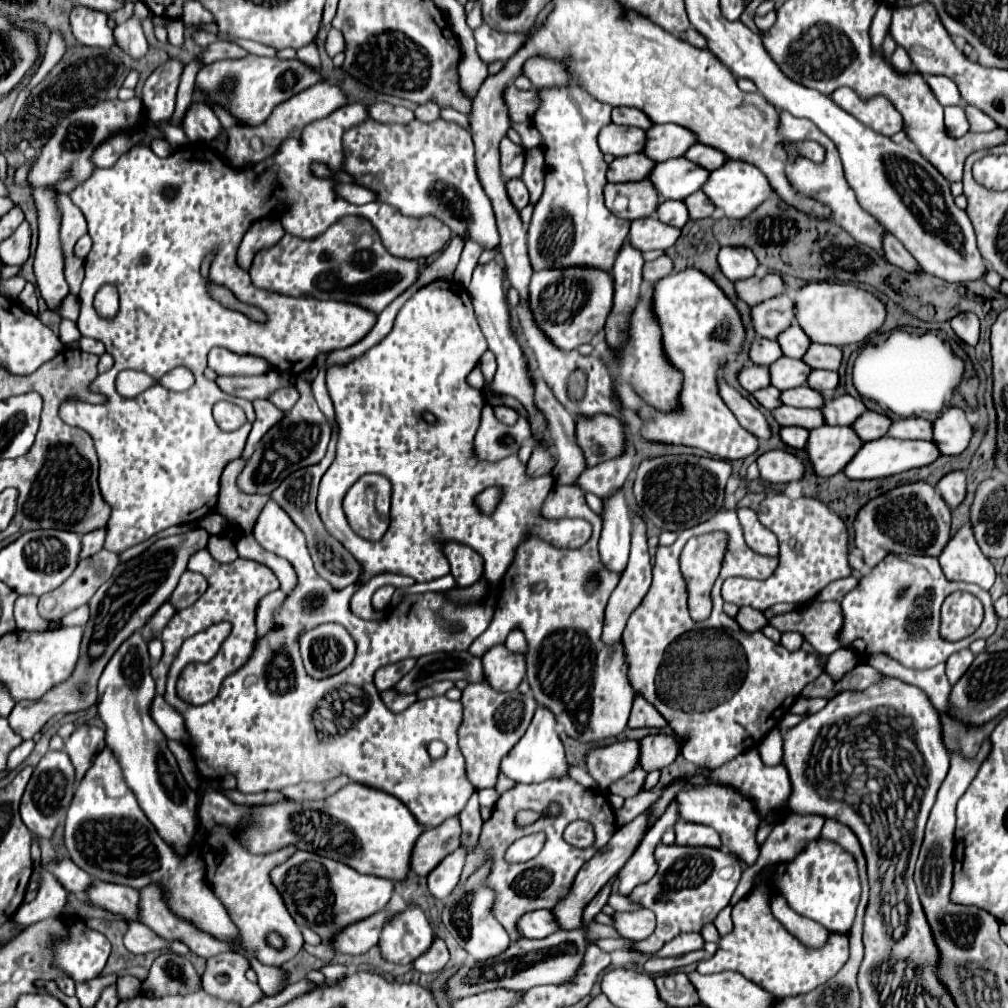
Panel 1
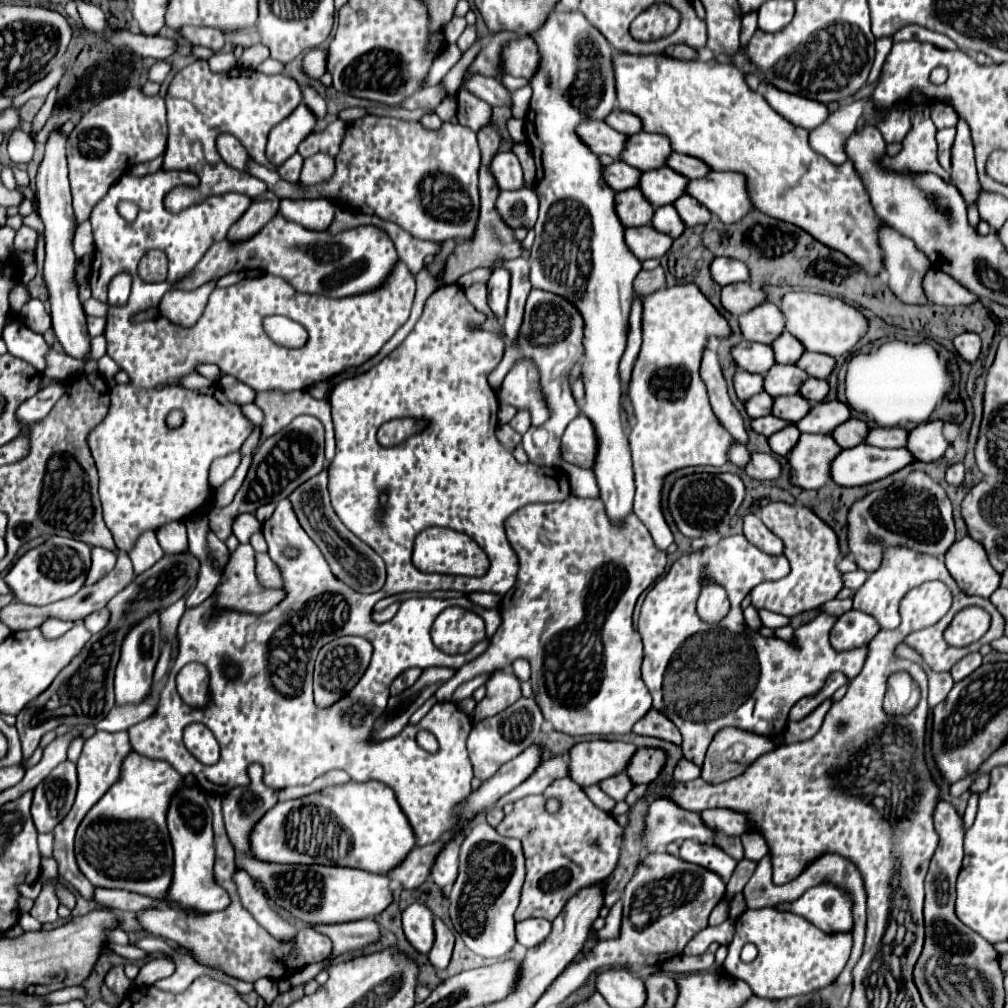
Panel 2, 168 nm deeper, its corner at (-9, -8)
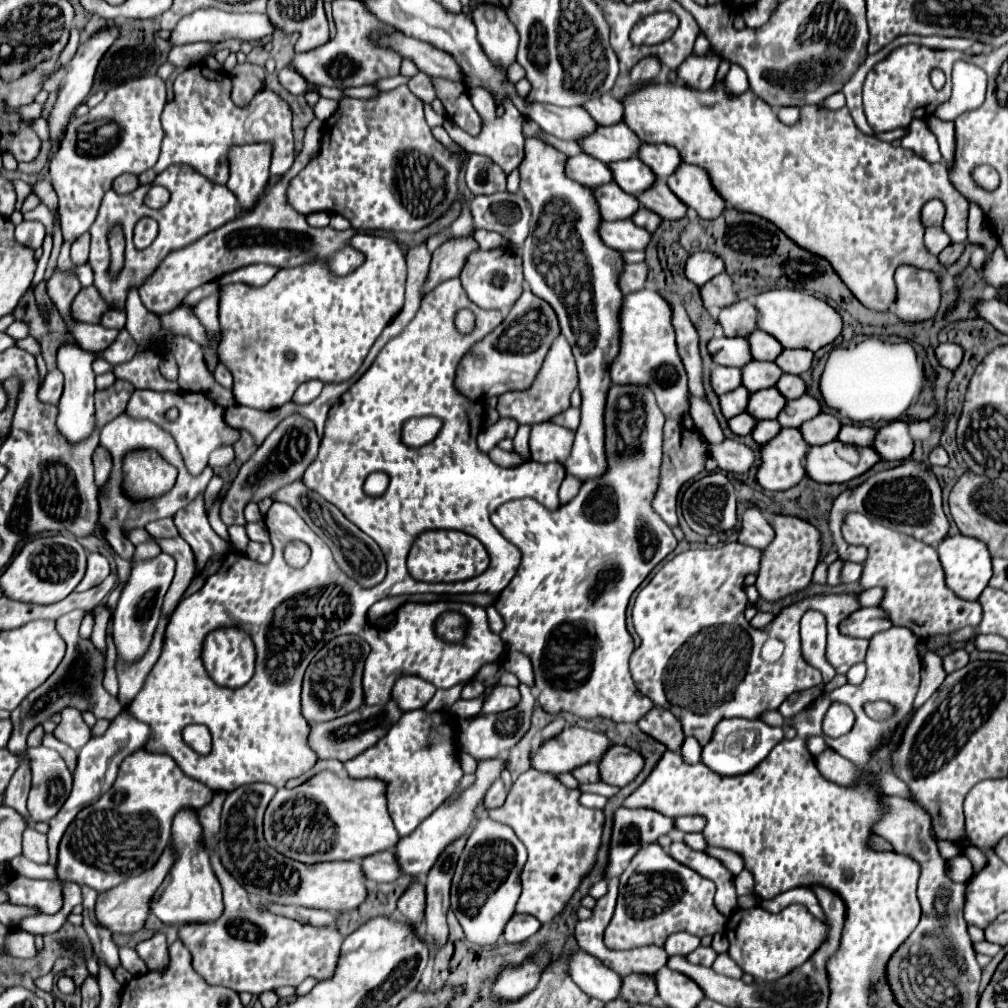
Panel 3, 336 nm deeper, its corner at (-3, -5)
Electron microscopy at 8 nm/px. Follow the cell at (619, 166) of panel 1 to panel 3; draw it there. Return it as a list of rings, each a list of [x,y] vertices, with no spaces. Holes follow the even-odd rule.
[[[578,154],[566,160],[566,176],[578,184],[586,184],[588,188],[612,182],[612,172],[608,166],[586,154]]]

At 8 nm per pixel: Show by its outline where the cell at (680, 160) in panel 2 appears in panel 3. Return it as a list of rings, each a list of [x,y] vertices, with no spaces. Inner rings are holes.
[[[640,144],[636,156],[648,168],[652,168],[656,178],[668,178],[678,168],[678,164],[682,164],[676,148],[666,144]]]

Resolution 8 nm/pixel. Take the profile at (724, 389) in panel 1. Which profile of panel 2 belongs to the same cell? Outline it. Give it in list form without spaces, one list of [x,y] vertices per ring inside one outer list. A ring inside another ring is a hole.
[[[712,339],[704,351],[702,367],[700,367],[700,375],[708,387],[710,405],[714,409],[716,417],[720,419],[720,423],[734,435],[734,439],[742,445],[748,445],[748,429],[744,427],[742,415],[730,401],[728,385],[726,385],[720,365],[718,365],[718,359],[716,359],[716,349],[718,349],[718,339]]]

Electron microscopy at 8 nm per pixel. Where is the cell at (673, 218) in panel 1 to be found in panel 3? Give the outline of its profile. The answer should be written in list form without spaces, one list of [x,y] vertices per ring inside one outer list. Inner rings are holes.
[[[638,208],[634,214],[632,214],[632,222],[648,232],[654,232],[660,224],[660,216],[656,216],[654,212],[646,210],[646,208]]]

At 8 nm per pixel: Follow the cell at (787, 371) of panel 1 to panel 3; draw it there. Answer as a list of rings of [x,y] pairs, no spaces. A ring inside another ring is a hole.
[[[750,360],[742,368],[742,384],[748,392],[756,392],[762,388],[770,388],[782,376],[782,370],[774,362],[756,362]]]

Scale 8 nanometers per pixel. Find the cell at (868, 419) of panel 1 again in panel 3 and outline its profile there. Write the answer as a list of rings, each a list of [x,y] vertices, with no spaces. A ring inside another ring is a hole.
[[[820,414],[812,420],[806,420],[798,430],[804,436],[804,442],[808,442],[808,446],[828,444],[836,440],[840,432],[840,422],[832,414]]]

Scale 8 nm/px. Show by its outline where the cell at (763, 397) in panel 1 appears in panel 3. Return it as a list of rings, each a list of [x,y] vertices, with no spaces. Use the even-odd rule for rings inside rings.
[[[736,388],[732,392],[726,392],[720,396],[720,410],[724,414],[724,418],[732,418],[736,414],[742,414],[746,404],[748,404],[750,392],[746,388]]]

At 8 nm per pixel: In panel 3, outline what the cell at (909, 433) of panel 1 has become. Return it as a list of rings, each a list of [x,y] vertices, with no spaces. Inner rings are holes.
[[[846,424],[838,432],[838,440],[852,446],[870,446],[874,440],[876,430],[862,426],[862,424]]]

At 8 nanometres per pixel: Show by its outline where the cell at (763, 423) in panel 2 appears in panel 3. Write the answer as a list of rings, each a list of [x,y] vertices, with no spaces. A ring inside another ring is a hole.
[[[744,412],[744,414],[738,414],[738,416],[730,418],[728,420],[728,426],[730,426],[730,430],[736,436],[748,436],[752,432],[752,428],[756,426],[756,420],[752,420],[752,416]]]

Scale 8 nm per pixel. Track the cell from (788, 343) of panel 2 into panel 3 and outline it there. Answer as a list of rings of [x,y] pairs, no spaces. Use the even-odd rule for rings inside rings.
[[[762,330],[752,332],[752,336],[748,336],[748,344],[754,360],[776,360],[776,356],[782,352],[782,346],[776,344],[776,338]]]

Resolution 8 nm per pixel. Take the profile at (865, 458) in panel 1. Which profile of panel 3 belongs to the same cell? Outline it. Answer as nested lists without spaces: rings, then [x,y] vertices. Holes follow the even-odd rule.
[[[838,440],[822,446],[810,446],[806,452],[806,474],[816,482],[848,482],[860,474],[864,474],[872,464],[880,460],[880,456],[872,448],[856,448],[858,450],[858,464],[850,464],[842,460],[836,452],[840,446]]]

